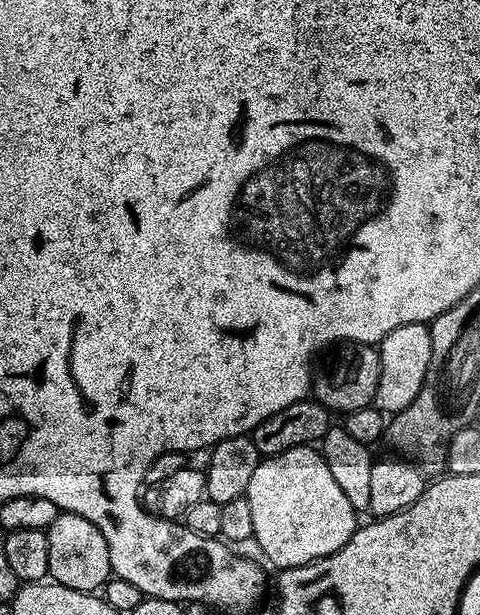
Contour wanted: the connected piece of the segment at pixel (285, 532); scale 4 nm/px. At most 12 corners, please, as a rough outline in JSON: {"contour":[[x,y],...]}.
{"contour":[[313,446],[262,457],[244,497],[276,568],[339,552],[358,511]]}

